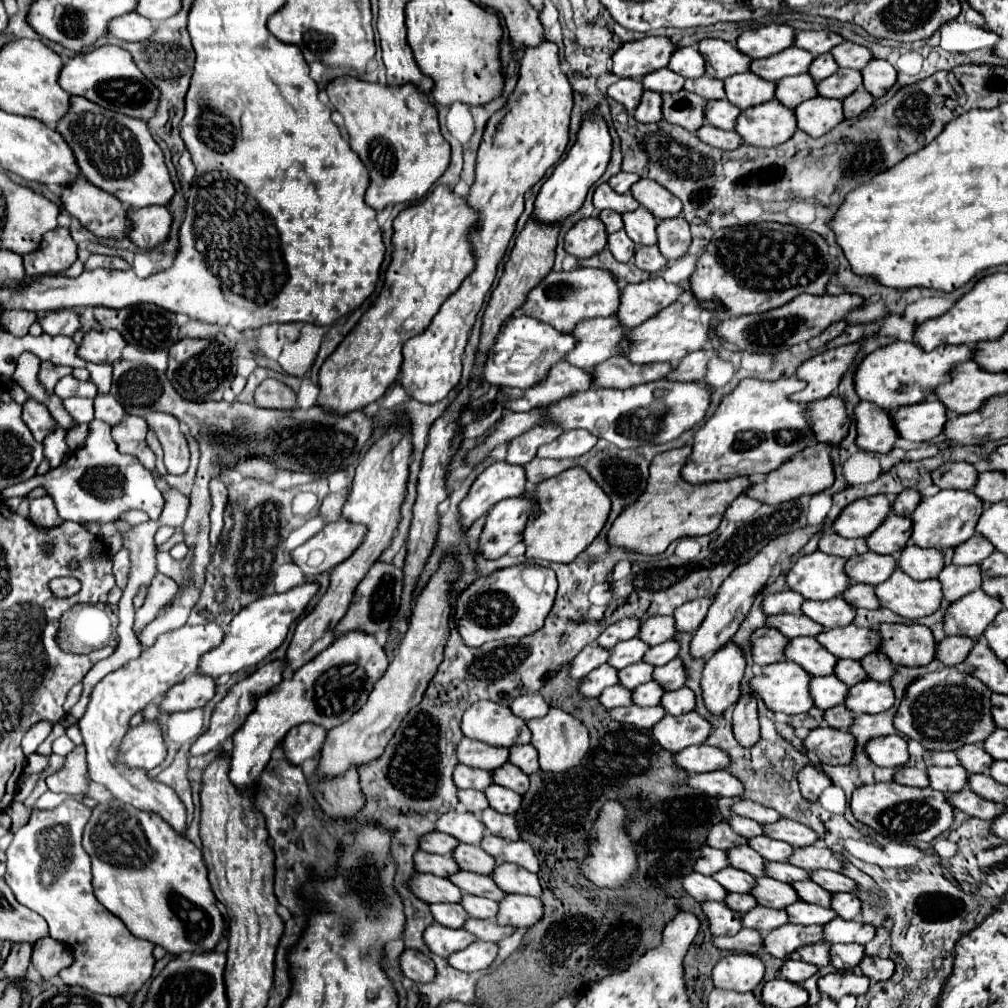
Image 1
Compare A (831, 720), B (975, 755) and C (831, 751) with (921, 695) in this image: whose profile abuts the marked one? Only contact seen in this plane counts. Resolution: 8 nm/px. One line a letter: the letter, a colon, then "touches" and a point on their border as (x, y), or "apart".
A: apart
B: touches (968, 743)
C: apart

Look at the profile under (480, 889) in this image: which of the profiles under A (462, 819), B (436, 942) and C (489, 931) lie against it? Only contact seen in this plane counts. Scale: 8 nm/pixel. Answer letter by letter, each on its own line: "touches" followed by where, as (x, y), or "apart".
A: apart
B: apart
C: apart

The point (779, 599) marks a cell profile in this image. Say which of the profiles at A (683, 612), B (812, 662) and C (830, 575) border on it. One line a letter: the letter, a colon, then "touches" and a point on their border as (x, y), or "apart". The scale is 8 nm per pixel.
A: apart
B: apart
C: touches (797, 593)

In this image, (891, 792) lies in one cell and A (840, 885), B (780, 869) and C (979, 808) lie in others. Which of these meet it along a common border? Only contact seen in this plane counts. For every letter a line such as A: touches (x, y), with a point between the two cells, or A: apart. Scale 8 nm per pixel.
A: apart
B: apart
C: touches (947, 802)

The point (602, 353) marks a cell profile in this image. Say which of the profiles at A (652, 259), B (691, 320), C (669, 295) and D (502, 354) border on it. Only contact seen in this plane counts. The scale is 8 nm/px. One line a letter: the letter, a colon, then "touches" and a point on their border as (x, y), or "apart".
A: apart
B: touches (627, 342)
C: touches (621, 322)
D: touches (574, 347)

